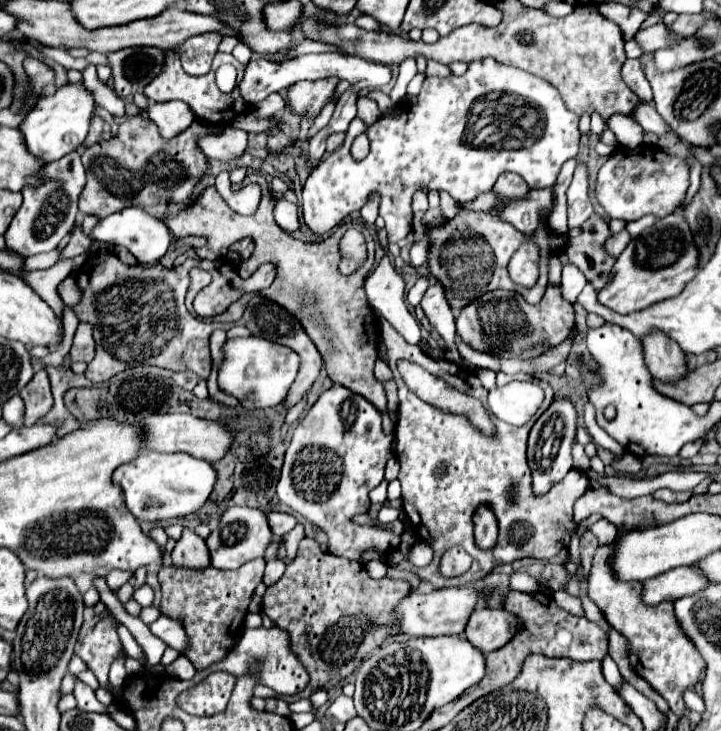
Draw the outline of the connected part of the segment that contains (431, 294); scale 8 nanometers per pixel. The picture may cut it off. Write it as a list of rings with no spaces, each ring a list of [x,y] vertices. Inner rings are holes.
[[[433,284],[427,288],[423,300],[421,300],[421,308],[425,310],[427,320],[431,322],[431,326],[439,332],[439,336],[445,342],[445,360],[451,360],[455,364],[459,364],[461,356],[455,348],[455,316],[453,310],[449,308],[445,296],[443,296],[443,288]]]

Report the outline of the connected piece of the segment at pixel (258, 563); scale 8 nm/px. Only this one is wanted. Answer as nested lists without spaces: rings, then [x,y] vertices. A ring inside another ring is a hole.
[[[263,558],[251,560],[237,570],[217,570],[213,566],[207,570],[177,570],[175,566],[159,570],[159,582],[163,584],[163,616],[183,624],[189,638],[185,656],[195,668],[207,668],[213,662],[223,660],[241,638],[247,606],[255,586],[263,578],[263,570]]]

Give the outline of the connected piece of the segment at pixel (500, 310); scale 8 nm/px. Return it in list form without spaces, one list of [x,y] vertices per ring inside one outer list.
[[[547,286],[545,298],[535,306],[527,304],[517,292],[495,290],[461,310],[457,318],[457,334],[477,352],[503,350],[513,358],[531,346],[539,346],[539,342],[547,342],[549,346],[563,342],[573,324],[573,306],[561,298],[559,286]]]

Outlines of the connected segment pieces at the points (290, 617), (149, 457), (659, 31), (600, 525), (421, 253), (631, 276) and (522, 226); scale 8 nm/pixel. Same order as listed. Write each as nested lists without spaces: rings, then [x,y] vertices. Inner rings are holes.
[[[303,538],[297,558],[287,564],[285,574],[275,584],[267,586],[261,600],[263,614],[287,632],[291,652],[299,658],[299,662],[303,662],[309,674],[309,684],[293,698],[309,698],[315,690],[329,690],[337,686],[343,680],[339,668],[355,656],[363,638],[373,634],[373,630],[375,638],[389,638],[397,634],[391,630],[391,614],[395,604],[409,592],[407,582],[391,578],[373,580],[361,562],[325,554],[313,538]]]
[[[141,452],[135,460],[121,464],[113,472],[113,482],[121,486],[129,512],[139,520],[169,520],[197,512],[215,486],[215,470],[209,462],[187,454]]]
[[[655,24],[655,26],[651,26],[651,28],[639,30],[633,40],[635,40],[639,46],[649,46],[651,52],[655,52],[655,50],[659,50],[659,48],[667,48],[667,46],[679,42],[681,38],[671,38],[671,36],[667,34],[665,24]]]
[[[599,520],[599,522],[591,524],[588,530],[599,538],[599,544],[611,544],[611,540],[617,536],[617,526],[607,520]]]
[[[429,232],[425,234],[425,238],[421,242],[414,243],[410,249],[409,264],[413,268],[419,268],[425,264],[425,254],[429,252]]]
[[[681,214],[665,216],[665,218],[657,220],[653,228],[647,228],[641,236],[633,238],[627,244],[623,254],[615,260],[615,266],[611,268],[611,280],[607,282],[607,286],[603,290],[599,290],[597,300],[599,300],[599,304],[603,304],[603,306],[607,306],[619,314],[643,310],[649,304],[677,296],[683,290],[683,286],[697,274],[697,264],[699,264],[699,254],[697,254],[697,248],[693,244],[693,236],[691,236],[691,230],[689,230],[685,218]]]
[[[539,188],[531,190],[527,198],[511,202],[501,212],[501,218],[511,222],[523,234],[533,234],[539,226],[539,214],[551,212],[551,208],[553,208],[553,188]]]

